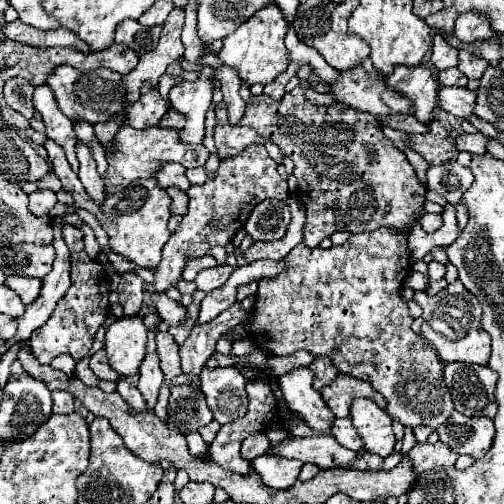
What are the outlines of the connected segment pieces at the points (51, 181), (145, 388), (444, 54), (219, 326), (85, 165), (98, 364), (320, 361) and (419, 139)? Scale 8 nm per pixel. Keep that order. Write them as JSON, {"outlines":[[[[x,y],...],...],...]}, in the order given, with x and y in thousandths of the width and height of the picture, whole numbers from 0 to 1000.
{"outlines":[[[[97,341],[85,357],[73,357],[69,365],[50,365],[46,369],[46,377],[58,385],[58,381],[65,381],[65,377],[77,377],[77,373],[97,373],[97,377],[105,377],[105,381],[117,381],[121,377],[121,361],[117,361],[117,353],[105,345],[105,341]]],[[[319,635],[312,639],[312,647],[296,651],[292,659],[292,702],[284,710],[284,722],[280,722],[280,734],[276,734],[276,778],[284,782],[284,790],[292,794],[296,802],[296,813],[304,817],[308,810],[308,798],[312,798],[312,782],[315,782],[315,770],[323,762],[323,742],[319,742],[319,718],[315,718],[315,706],[312,706],[312,694],[308,694],[308,667],[315,659],[315,643]]],[[[875,67],[859,71],[855,123],[867,139],[887,139],[887,135],[907,131],[907,99],[899,91],[891,91]]],[[[458,611],[458,615],[438,619],[431,631],[423,631],[423,639],[383,647],[367,683],[355,690],[355,706],[359,706],[359,722],[363,722],[363,742],[375,750],[375,762],[387,774],[399,770],[399,762],[395,762],[399,730],[407,726],[415,706],[427,698],[427,687],[431,687],[438,663],[458,655],[462,647],[470,647],[482,635],[482,627],[486,627],[482,615],[466,619]]],[[[153,282],[153,313],[161,321],[157,357],[165,361],[173,385],[185,393],[185,401],[200,409],[208,401],[208,369],[188,337],[188,317],[181,310],[181,298],[165,282]]],[[[196,694],[196,698],[188,698],[181,710],[181,734],[188,738],[188,746],[192,750],[208,750],[208,754],[232,754],[236,750],[236,742],[232,738],[224,738],[224,730],[212,722],[212,706],[208,706],[208,694]]],[[[625,706],[625,714],[613,722],[613,730],[625,738],[625,754],[621,754],[621,770],[629,778],[637,778],[641,766],[649,766],[649,758],[673,742],[673,734],[661,726],[661,718],[653,718],[653,710],[645,706]]],[[[859,238],[843,266],[819,266],[815,294],[831,302],[851,325],[883,325],[903,317],[911,306],[903,294],[903,274],[871,238]]]]}

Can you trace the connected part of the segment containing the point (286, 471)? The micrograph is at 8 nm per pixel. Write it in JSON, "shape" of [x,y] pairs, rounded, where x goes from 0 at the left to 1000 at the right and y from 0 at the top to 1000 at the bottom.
{"shape":[[[522,901],[522,905],[510,905],[498,917],[498,925],[534,968],[565,972],[585,960],[601,921],[589,913],[558,909],[554,901]]]}

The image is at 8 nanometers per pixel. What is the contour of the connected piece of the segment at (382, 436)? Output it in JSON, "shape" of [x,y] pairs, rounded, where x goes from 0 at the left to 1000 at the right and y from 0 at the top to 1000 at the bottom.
{"shape":[[[708,790],[696,806],[696,837],[728,897],[748,905],[772,905],[780,897],[788,869],[776,849],[776,829],[744,798]]]}

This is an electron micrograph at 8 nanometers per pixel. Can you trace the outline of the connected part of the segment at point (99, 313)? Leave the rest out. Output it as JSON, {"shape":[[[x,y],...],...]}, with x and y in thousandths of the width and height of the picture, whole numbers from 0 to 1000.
{"shape":[[[133,444],[125,452],[125,472],[141,496],[141,556],[145,556],[145,563],[133,575],[133,583],[113,599],[101,631],[81,651],[73,651],[58,671],[58,687],[81,722],[97,722],[117,702],[137,702],[145,714],[169,710],[181,694],[188,659],[196,655],[196,647],[208,639],[208,631],[216,623],[216,579],[220,579],[216,567],[220,567],[220,560],[216,560],[216,548],[212,548],[204,524],[169,500],[165,460],[157,452]]]}

